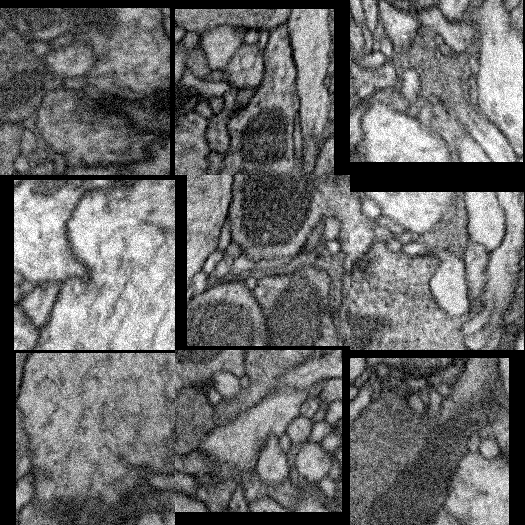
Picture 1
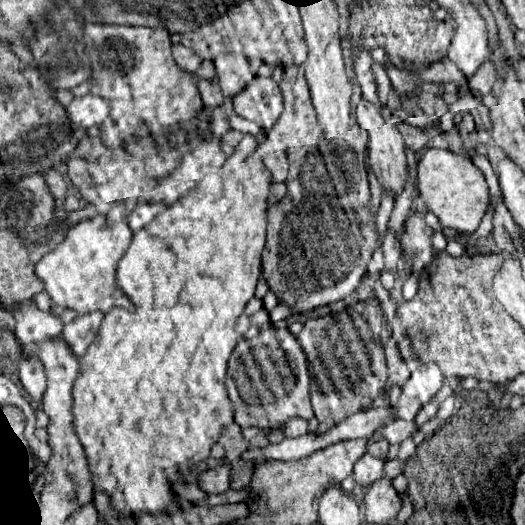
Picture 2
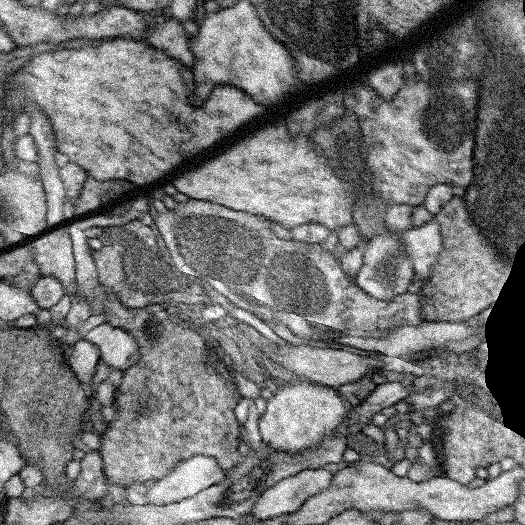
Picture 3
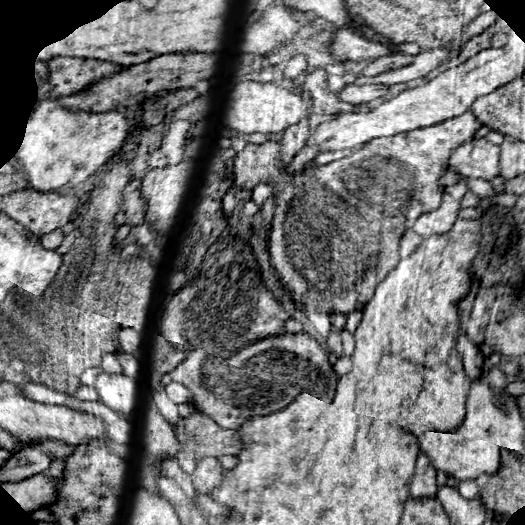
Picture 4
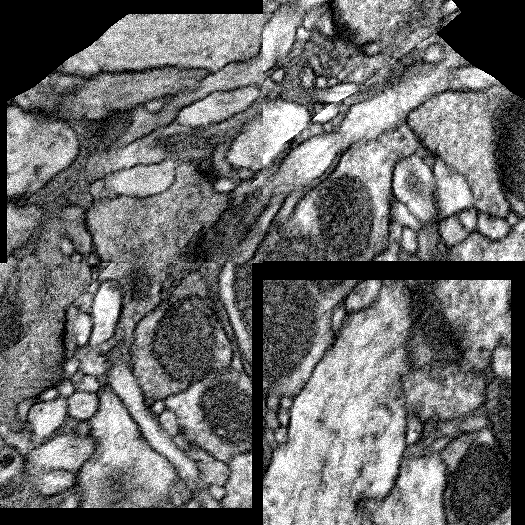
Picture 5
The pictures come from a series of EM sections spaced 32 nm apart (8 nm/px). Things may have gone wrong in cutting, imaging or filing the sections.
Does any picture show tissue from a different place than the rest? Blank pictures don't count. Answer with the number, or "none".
none

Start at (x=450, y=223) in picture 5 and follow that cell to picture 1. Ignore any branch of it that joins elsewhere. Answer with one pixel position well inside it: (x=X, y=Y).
(x=198, y=63)

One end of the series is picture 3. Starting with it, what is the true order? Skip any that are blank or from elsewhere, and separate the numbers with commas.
3, 5, 2, 4, 1

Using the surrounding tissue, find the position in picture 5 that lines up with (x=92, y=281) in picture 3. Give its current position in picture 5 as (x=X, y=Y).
(x=127, y=380)

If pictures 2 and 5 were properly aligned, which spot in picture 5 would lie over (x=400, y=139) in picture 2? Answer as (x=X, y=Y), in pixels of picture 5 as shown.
(x=313, y=137)

